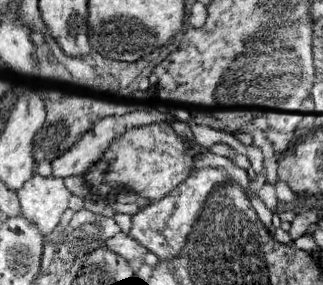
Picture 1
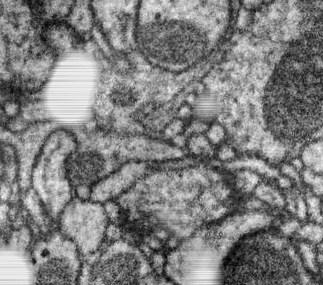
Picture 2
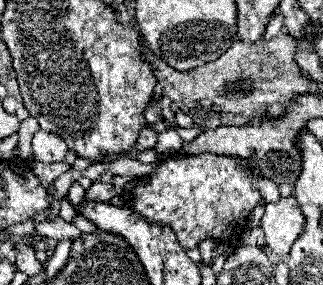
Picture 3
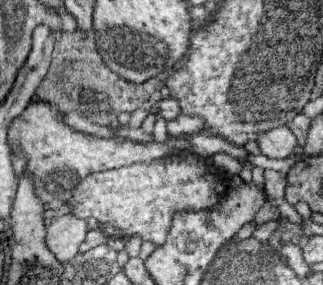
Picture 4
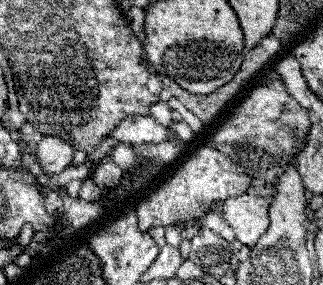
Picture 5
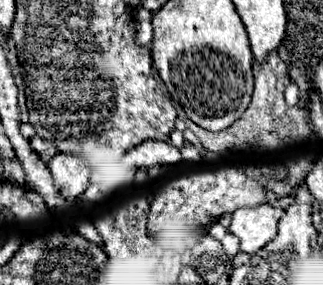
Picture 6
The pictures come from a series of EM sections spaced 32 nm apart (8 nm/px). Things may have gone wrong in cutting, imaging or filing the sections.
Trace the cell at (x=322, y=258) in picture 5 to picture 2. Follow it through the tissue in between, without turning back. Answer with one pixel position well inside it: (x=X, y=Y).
(x=18, y=243)

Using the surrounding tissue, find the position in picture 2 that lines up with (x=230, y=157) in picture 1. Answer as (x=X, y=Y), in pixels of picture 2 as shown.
(x=269, y=199)

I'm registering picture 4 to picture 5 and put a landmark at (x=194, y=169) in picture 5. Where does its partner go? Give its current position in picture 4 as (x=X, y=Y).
(x=114, y=192)

